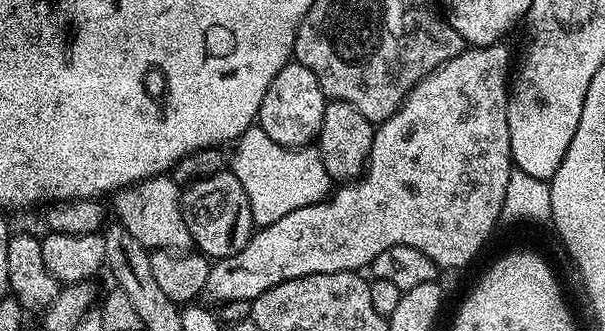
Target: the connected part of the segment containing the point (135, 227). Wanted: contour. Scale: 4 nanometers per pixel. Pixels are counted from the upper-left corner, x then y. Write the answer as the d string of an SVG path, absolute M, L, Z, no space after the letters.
M171 174L152 175L148 179L139 179L128 187L121 187L111 196L112 207L116 210L115 218L147 249L187 252L193 246L193 241L180 208L181 194L181 184Z

